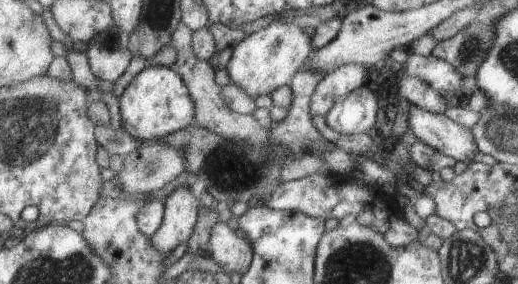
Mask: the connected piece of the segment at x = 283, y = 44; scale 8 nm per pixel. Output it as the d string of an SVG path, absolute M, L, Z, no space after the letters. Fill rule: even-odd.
M274 20L233 47L233 56L226 69L232 82L246 89L252 97L270 97L270 93L277 91L278 87L292 83L314 51L313 37L304 31L304 27L285 20Z

